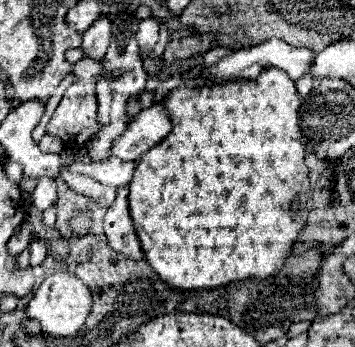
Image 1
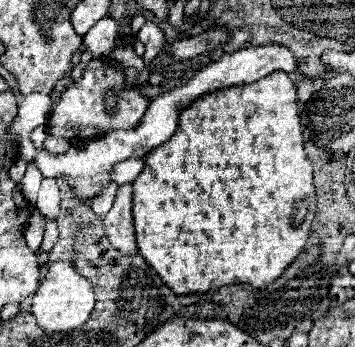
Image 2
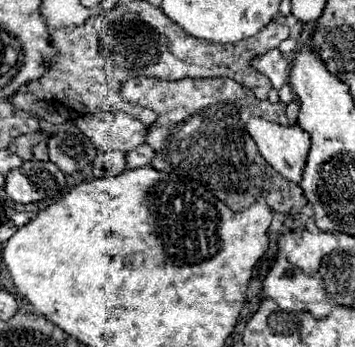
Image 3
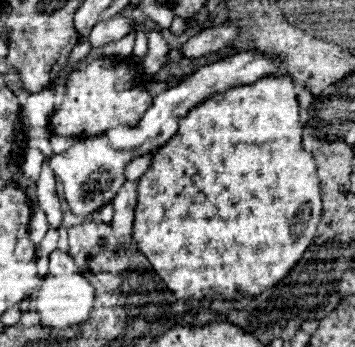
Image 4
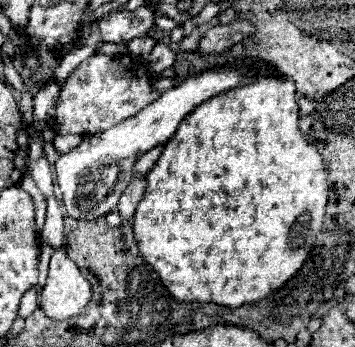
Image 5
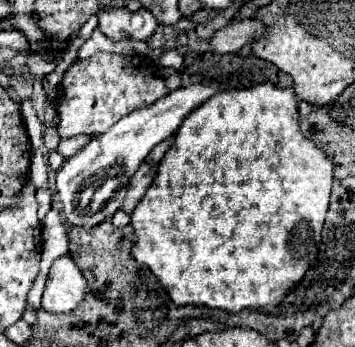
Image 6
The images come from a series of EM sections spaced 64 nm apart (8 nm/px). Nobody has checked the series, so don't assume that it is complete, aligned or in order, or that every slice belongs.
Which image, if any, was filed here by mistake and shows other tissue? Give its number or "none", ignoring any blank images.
3

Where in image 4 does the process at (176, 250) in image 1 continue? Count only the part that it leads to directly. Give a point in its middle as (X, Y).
(231, 203)

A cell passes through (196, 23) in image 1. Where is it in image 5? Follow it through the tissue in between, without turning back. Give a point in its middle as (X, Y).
(317, 27)

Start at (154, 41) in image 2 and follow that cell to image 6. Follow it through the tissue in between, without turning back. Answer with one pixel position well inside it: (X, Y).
(173, 58)

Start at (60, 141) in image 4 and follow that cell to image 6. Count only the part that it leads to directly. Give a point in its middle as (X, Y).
(68, 148)

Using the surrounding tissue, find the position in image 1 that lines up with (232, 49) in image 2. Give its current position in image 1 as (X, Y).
(232, 49)

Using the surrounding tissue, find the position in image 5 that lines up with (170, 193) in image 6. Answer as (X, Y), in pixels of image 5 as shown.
(170, 193)

